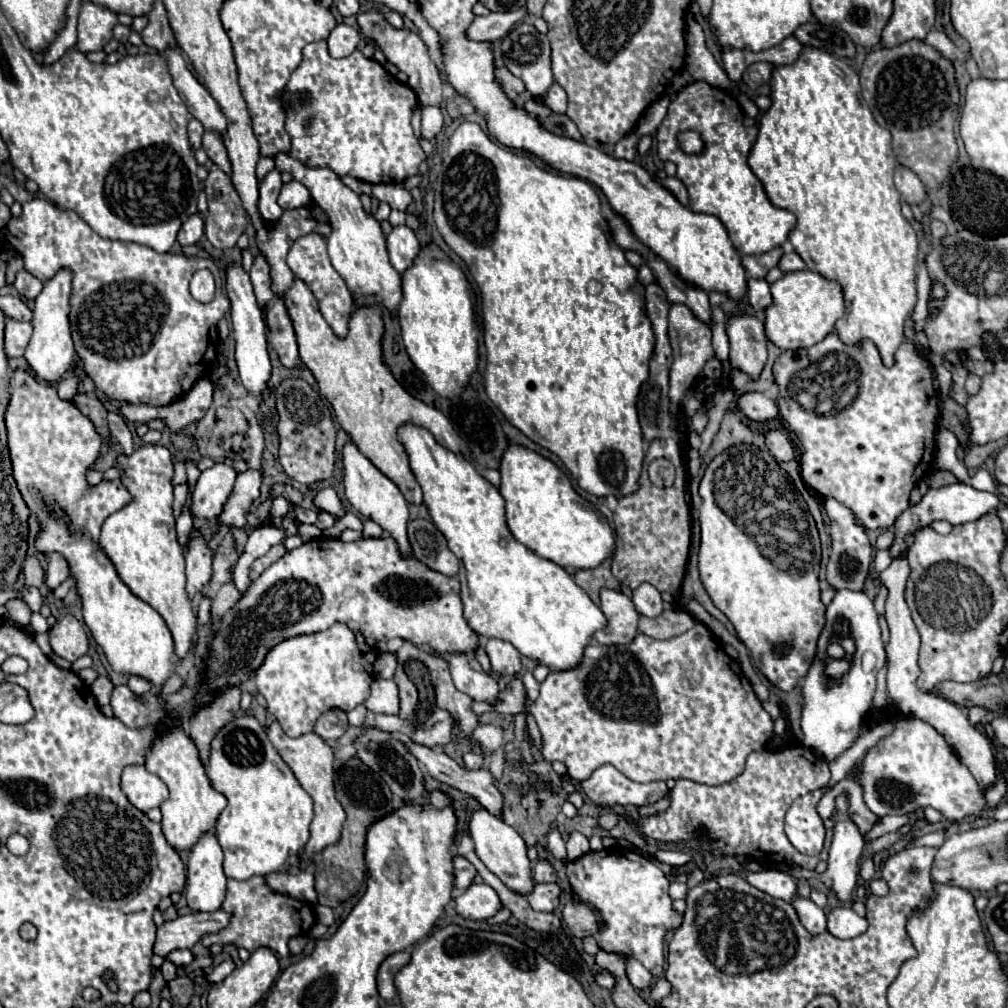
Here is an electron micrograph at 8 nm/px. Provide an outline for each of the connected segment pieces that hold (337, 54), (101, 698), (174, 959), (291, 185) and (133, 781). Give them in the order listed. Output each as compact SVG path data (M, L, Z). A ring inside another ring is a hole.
M338 24L328 38L328 52L332 58L346 58L350 56L356 46L360 42L360 34L358 30L346 26L346 24Z
M100 676L100 678L98 678L90 688L92 688L92 694L94 694L98 706L104 706L104 704L110 702L110 696L112 696L114 684L110 682L108 676Z
M172 950L168 956L166 956L172 964L176 966L182 966L182 964L190 964L194 960L192 952L190 950Z
M292 180L288 184L282 186L280 196L278 196L278 204L282 210L292 210L292 208L302 208L310 204L310 192L306 186L302 186L300 182Z
M126 766L122 772L122 792L126 798L140 810L148 812L150 808L158 808L168 798L166 784L150 774L144 766Z

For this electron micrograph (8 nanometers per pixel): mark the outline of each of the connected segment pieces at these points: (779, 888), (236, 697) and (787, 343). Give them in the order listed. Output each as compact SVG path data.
M762 870L762 872L744 872L744 878L758 890L770 894L772 898L780 898L792 902L798 894L796 880L780 870Z
M230 688L218 694L218 698L208 704L206 708L198 710L190 724L188 724L188 736L198 748L200 762L206 764L210 756L210 742L214 740L216 732L228 724L240 710L240 688Z
M810 270L790 272L772 284L772 306L766 308L766 336L780 350L808 348L834 332L836 320L846 312L840 284Z

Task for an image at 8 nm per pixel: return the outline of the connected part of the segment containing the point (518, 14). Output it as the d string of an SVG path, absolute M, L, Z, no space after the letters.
M520 8L516 12L504 12L504 14L488 14L488 16L476 16L470 28L466 30L466 36L476 42L498 42L504 38L522 18L526 16L526 8Z

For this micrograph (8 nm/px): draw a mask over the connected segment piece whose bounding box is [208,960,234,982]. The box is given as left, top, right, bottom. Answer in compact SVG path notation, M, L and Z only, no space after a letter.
M226 960L226 962L218 964L218 966L212 970L212 974L210 974L208 978L210 978L212 982L222 982L232 970L234 970L234 962L232 962L232 960Z

